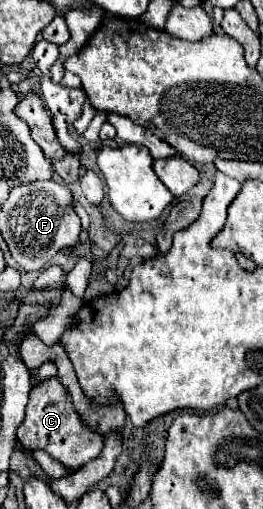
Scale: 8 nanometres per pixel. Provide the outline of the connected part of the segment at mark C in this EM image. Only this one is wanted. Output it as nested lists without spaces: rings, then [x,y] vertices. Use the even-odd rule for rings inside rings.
[[[57,378],[33,386],[27,404],[27,416],[23,426],[19,426],[17,430],[17,438],[25,448],[45,450],[53,460],[63,464],[67,470],[79,470],[85,462],[97,458],[103,446],[101,434],[93,434],[93,430],[85,430],[85,426],[77,422],[73,406],[69,406],[69,394],[65,394],[65,386],[61,386]]]

